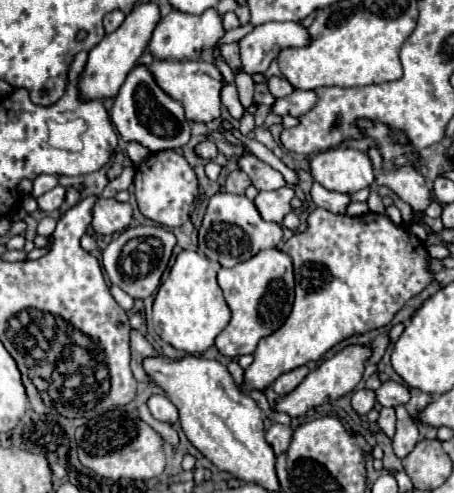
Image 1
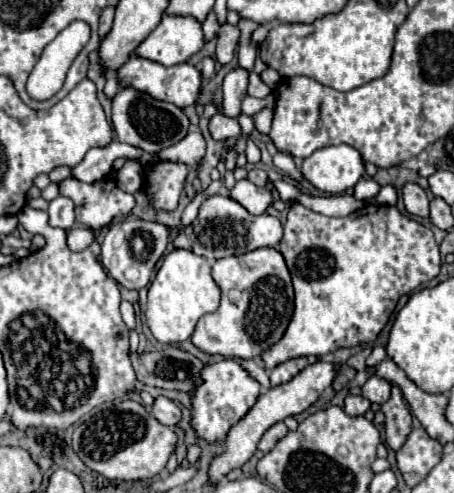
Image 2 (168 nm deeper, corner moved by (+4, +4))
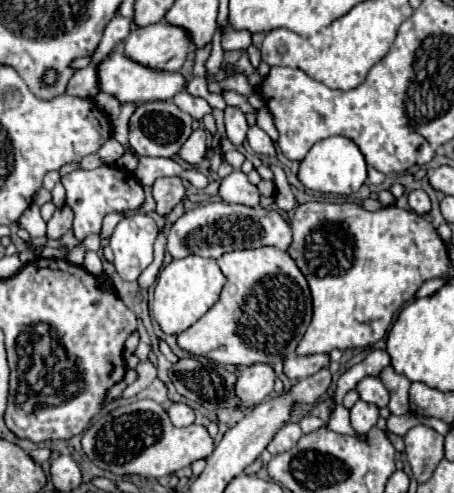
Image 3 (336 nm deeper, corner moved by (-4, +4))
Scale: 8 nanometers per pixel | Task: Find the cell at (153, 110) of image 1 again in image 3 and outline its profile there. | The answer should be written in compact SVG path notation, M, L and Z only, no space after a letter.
M172 101L140 103L130 117L130 145L138 155L148 157L172 157L184 145L192 133L192 117L180 111Z

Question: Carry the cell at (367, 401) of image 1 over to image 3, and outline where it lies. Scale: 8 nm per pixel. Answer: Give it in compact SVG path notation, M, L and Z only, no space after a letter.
M356 401L356 405L350 409L350 421L356 433L368 433L378 421L378 407L366 401Z

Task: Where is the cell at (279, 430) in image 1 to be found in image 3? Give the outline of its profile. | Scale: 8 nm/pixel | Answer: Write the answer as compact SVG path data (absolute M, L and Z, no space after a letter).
M286 423L286 425L274 435L274 439L270 441L268 451L270 451L272 455L278 455L278 453L282 453L282 451L288 451L288 449L292 449L292 447L298 443L300 437L302 437L302 431L300 431L298 423Z

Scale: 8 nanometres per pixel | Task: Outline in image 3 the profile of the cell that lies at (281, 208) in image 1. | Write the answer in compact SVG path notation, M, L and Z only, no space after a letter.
M232 171L228 177L222 179L218 195L226 203L242 203L248 207L260 205L260 191L256 185L248 181L248 177L242 171Z

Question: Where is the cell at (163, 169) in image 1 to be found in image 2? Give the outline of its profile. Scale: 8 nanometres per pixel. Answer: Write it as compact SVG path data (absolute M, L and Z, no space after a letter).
M160 161L148 171L144 171L144 175L146 175L144 191L150 197L152 205L166 211L176 209L180 193L186 183L188 167L182 163Z

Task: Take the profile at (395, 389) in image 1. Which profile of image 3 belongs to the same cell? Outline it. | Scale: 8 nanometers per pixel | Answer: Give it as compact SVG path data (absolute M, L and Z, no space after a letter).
M364 377L358 385L356 391L360 393L360 399L366 403L374 403L378 407L386 407L390 397L388 389L384 389L384 383L378 377Z

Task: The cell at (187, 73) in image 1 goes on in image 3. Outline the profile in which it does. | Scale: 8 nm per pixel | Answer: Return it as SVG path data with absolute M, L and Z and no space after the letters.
M112 53L112 55L108 55L100 63L100 67L98 67L98 81L100 81L100 91L114 95L120 103L170 101L186 87L186 79L180 73L148 69L146 65L140 65L140 63L132 61L130 57L124 57L120 53Z

